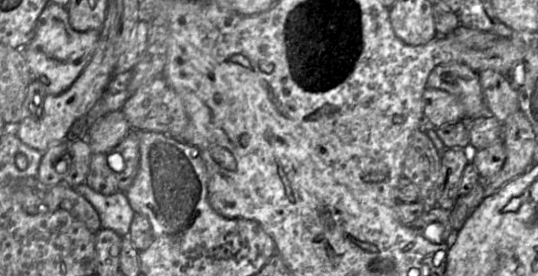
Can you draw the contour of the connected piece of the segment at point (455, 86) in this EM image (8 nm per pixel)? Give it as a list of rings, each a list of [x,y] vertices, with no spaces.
[[[463,63],[435,67],[428,77],[427,88],[456,96],[464,108],[465,122],[492,115],[486,106],[478,73]]]

